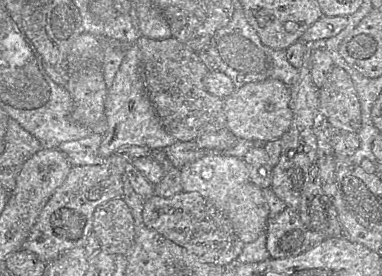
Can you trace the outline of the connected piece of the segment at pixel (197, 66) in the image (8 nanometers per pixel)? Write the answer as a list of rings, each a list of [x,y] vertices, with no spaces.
[[[142,36],[134,44],[137,44],[141,54],[144,83],[150,101],[168,134],[177,141],[190,142],[227,127],[223,99],[205,89],[203,80],[208,70],[198,53],[174,37],[155,40]]]

